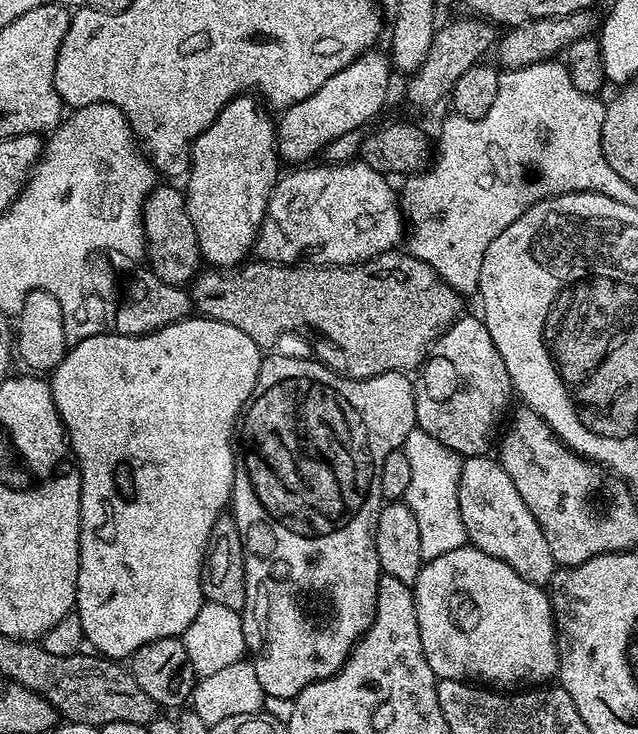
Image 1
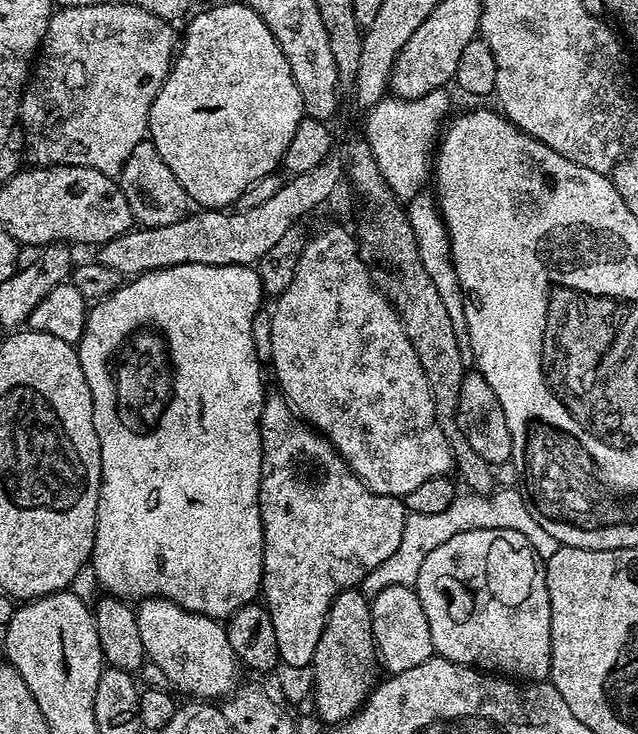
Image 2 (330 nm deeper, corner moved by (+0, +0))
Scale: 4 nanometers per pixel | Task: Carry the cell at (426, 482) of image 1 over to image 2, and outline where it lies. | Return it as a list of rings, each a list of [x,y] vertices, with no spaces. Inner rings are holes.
[[[497,487],[486,496],[475,494],[457,494],[454,502],[446,506],[446,510],[441,510],[439,514],[414,514],[408,512],[404,518],[402,526],[402,542],[398,542],[398,550],[386,558],[374,570],[365,574],[362,581],[362,591],[365,596],[371,598],[377,596],[386,586],[412,586],[415,585],[418,574],[422,570],[422,562],[426,562],[426,557],[438,550],[438,546],[443,546],[450,538],[457,537],[467,531],[474,530],[506,530],[517,531],[529,540],[537,556],[544,562],[553,556],[562,547],[560,541],[554,538],[550,530],[546,530],[543,519],[537,516],[535,511],[524,499],[525,493],[519,487],[503,488]]]

